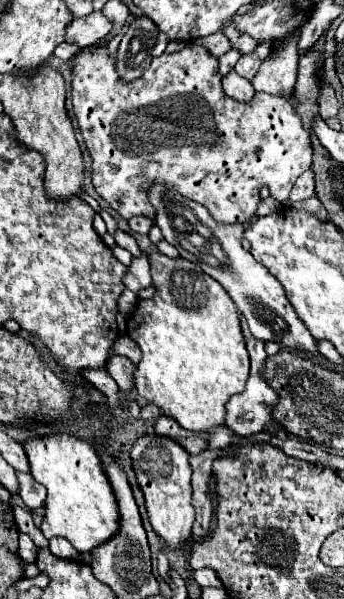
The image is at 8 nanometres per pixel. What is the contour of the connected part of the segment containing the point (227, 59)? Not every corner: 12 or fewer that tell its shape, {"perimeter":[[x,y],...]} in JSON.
{"perimeter":[[232,48],[228,54],[218,58],[220,74],[230,74],[240,60],[238,50]]}

